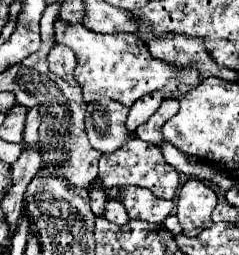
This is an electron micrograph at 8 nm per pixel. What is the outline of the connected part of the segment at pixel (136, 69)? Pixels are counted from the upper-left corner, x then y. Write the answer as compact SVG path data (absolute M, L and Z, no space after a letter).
M62 19L54 21L56 41L68 45L78 65L74 69L74 79L82 87L84 101L96 101L100 97L110 97L120 101L124 107L132 107L140 97L160 91L164 97L182 97L196 85L200 85L198 69L196 67L170 67L164 61L152 59L148 47L130 33L116 33L116 35L100 35L88 31L84 25L68 25Z

